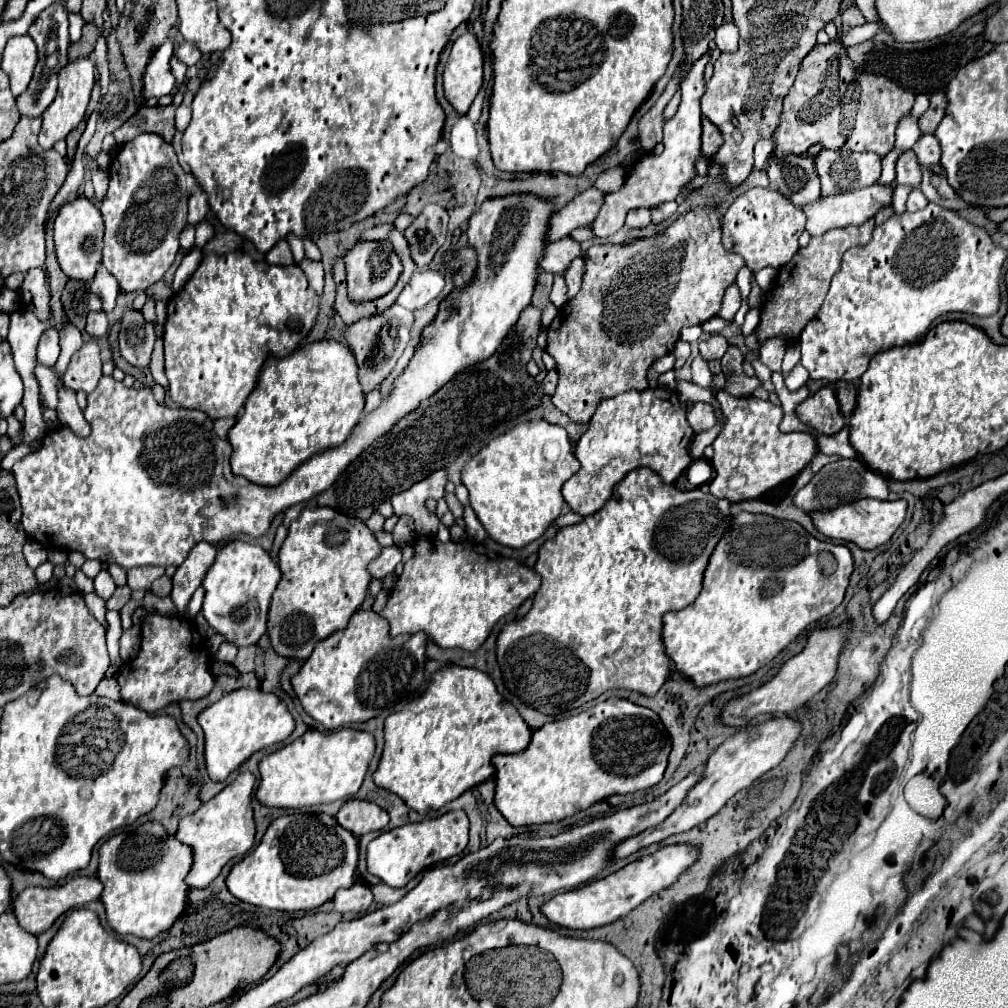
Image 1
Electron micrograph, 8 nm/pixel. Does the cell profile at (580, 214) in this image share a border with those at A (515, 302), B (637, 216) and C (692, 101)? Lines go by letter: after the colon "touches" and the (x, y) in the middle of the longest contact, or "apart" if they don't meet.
A: touches (547, 225)
B: apart
C: touches (599, 210)

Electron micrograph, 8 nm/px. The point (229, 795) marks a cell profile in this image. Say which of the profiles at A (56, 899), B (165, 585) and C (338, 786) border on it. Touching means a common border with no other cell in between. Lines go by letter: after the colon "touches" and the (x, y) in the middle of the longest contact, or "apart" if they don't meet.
A: apart
B: apart
C: touches (256, 784)

